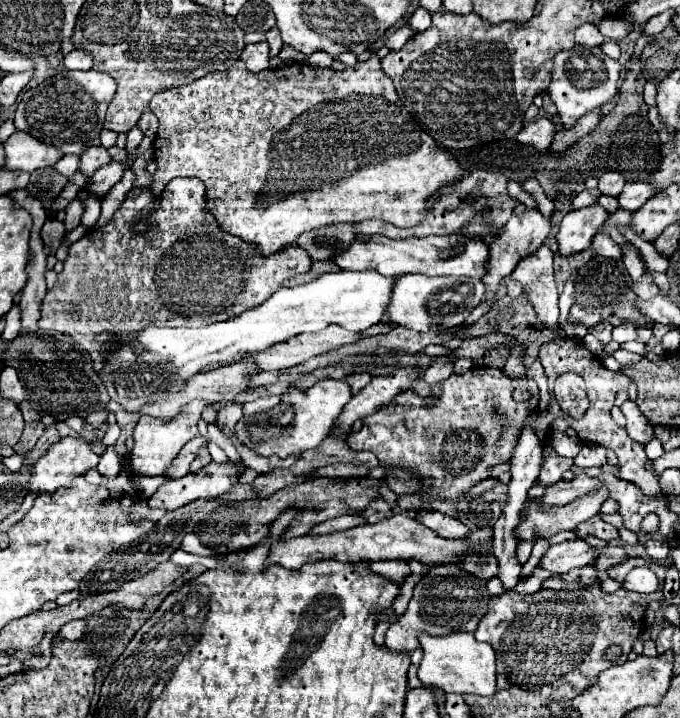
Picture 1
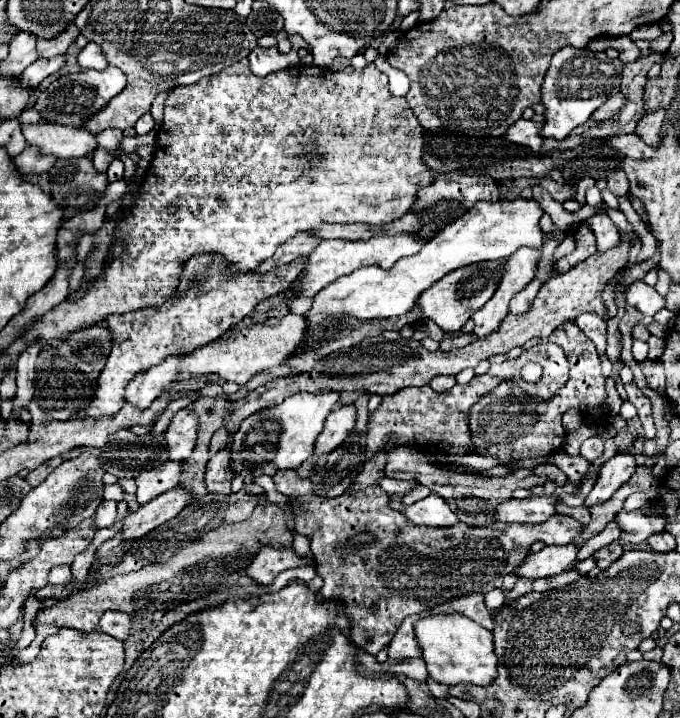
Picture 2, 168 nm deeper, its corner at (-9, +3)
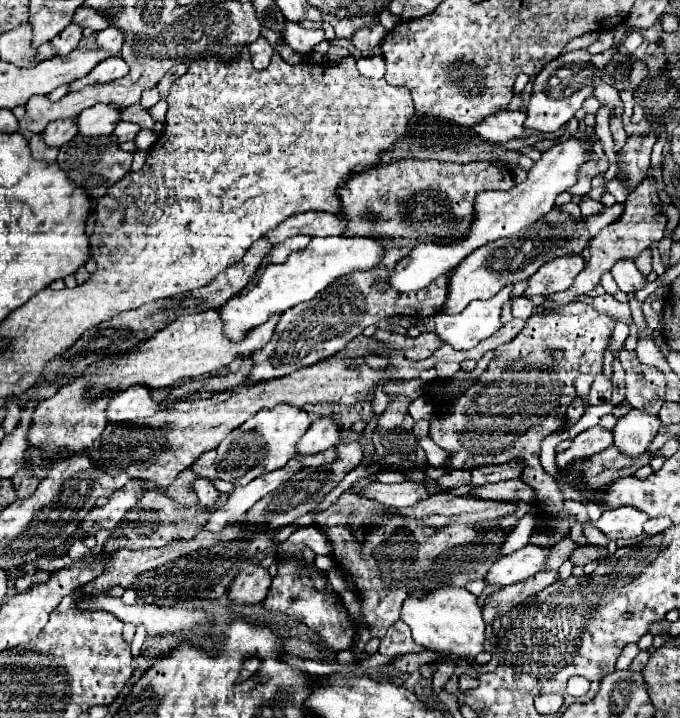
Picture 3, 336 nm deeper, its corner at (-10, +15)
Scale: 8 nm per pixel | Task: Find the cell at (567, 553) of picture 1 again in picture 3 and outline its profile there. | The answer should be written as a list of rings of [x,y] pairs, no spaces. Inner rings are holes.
[[[528,543],[522,549],[498,559],[488,573],[486,583],[498,583],[498,585],[506,587],[510,583],[526,581],[528,577],[532,577],[544,569],[550,551],[552,551],[552,547]]]

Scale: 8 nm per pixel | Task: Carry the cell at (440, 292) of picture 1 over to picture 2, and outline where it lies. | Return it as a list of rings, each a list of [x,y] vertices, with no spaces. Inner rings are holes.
[[[503,259],[499,261],[483,261],[479,265],[467,265],[467,269],[457,269],[447,273],[441,281],[437,281],[431,289],[427,289],[419,297],[419,307],[423,309],[425,317],[435,321],[443,331],[461,331],[467,319],[481,309],[495,293],[499,285],[499,269],[503,267]]]

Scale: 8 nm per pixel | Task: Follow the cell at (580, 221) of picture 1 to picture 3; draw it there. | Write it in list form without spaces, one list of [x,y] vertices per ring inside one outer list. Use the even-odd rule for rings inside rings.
[[[564,255],[564,257],[556,257],[552,261],[548,261],[544,267],[538,269],[538,273],[534,273],[528,281],[528,289],[526,295],[552,295],[558,291],[568,289],[568,285],[572,285],[576,273],[580,273],[580,269],[584,269],[584,255]]]

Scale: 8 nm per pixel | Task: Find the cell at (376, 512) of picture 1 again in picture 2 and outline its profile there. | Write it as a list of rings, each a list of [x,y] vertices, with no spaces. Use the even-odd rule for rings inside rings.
[[[373,485],[361,491],[345,491],[337,499],[323,499],[311,495],[309,501],[303,501],[299,513],[295,513],[295,531],[299,535],[309,537],[313,559],[317,563],[317,573],[323,579],[321,595],[325,599],[341,601],[345,613],[351,617],[351,637],[353,643],[363,647],[367,653],[375,655],[381,651],[395,635],[401,621],[409,615],[421,615],[431,607],[437,607],[455,597],[471,595],[471,593],[489,593],[501,587],[503,577],[513,573],[517,565],[523,563],[525,551],[535,541],[543,541],[545,545],[567,545],[581,533],[581,523],[573,517],[565,517],[555,513],[551,521],[539,525],[523,525],[523,523],[491,523],[487,527],[469,527],[465,523],[447,527],[447,529],[427,529],[407,521],[401,513],[393,511],[389,505],[389,495]],[[359,533],[371,533],[375,539],[367,547],[357,547],[351,553],[345,553],[337,547],[345,545]]]

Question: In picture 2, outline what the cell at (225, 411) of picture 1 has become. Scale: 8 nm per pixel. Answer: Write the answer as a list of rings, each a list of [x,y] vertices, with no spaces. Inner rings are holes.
[[[225,447],[215,457],[209,459],[207,471],[205,471],[205,487],[209,493],[221,493],[221,495],[231,493],[233,473],[229,469],[229,453],[231,453],[231,447]]]

